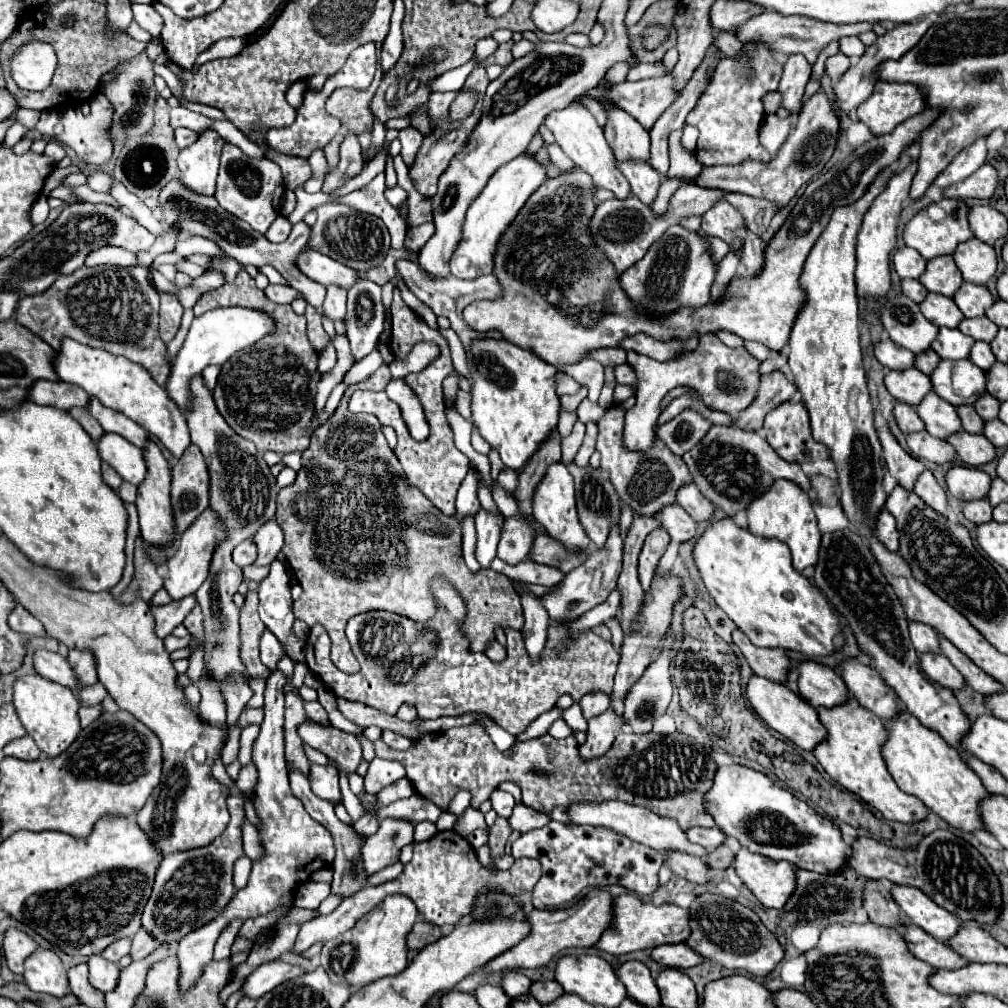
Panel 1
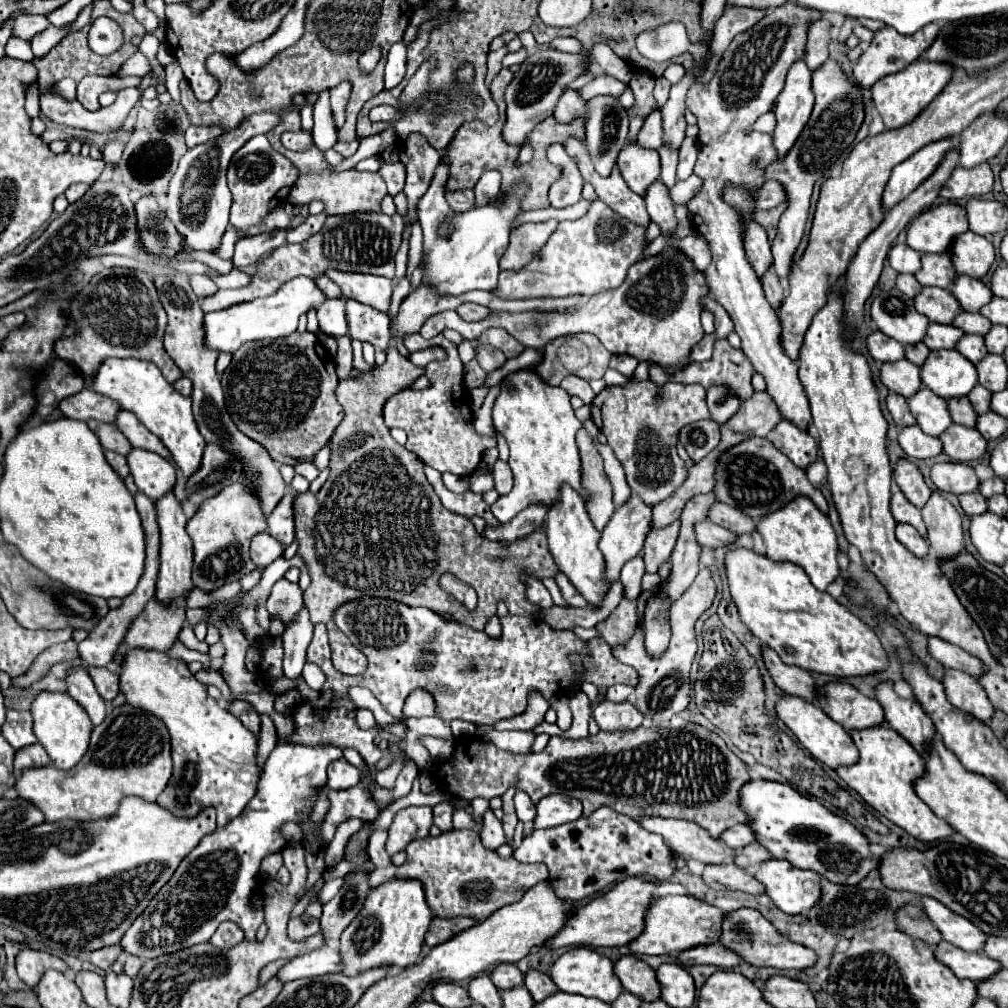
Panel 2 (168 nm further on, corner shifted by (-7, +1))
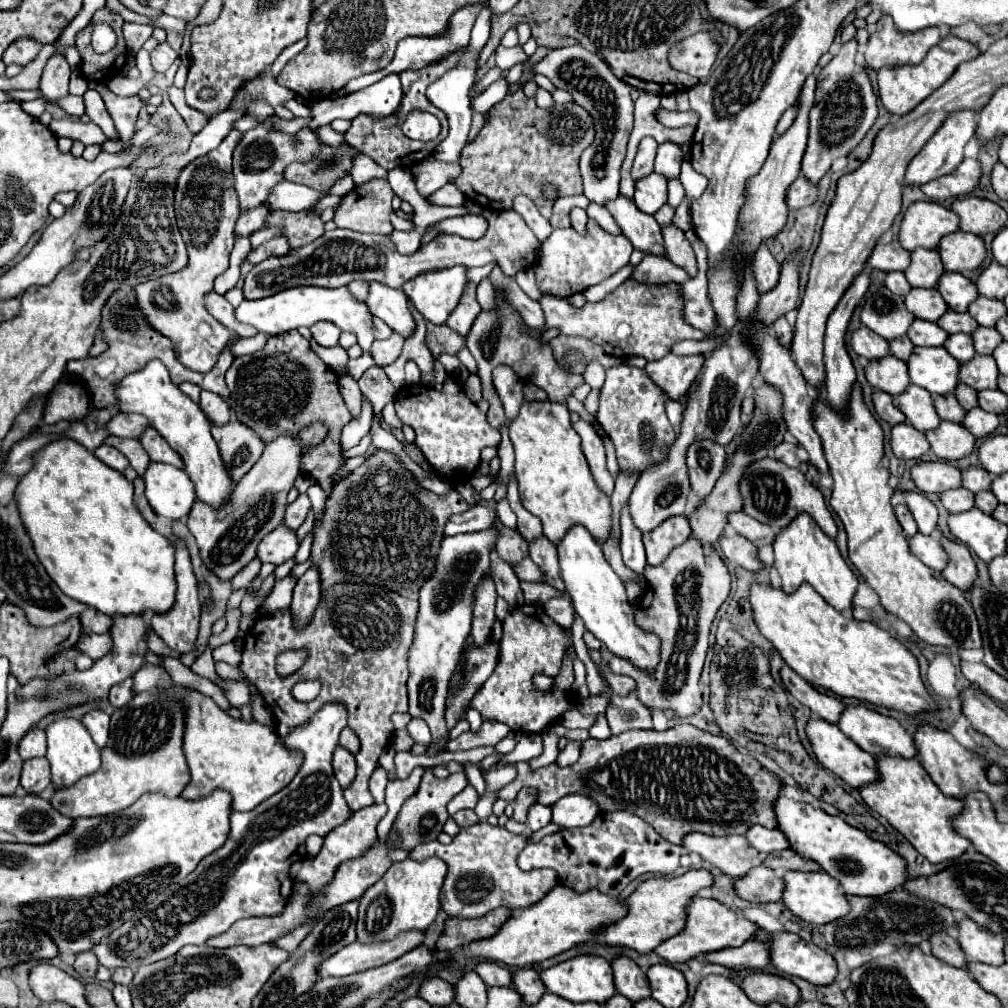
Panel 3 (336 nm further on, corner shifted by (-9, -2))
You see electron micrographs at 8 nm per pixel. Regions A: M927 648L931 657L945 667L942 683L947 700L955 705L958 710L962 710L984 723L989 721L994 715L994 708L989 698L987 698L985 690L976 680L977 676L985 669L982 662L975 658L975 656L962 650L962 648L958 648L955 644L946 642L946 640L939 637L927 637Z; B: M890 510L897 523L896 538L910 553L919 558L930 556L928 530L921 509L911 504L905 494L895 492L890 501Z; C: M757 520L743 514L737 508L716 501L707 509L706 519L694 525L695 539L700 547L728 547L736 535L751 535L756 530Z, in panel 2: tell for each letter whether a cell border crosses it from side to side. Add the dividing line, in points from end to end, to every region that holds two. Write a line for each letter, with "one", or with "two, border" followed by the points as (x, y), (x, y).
A: two, border (945, 667), (963, 669), (975, 678)
B: two, border (898, 523), (905, 522), (912, 525), (927, 541)
C: two, border (705, 519), (717, 523), (736, 534)

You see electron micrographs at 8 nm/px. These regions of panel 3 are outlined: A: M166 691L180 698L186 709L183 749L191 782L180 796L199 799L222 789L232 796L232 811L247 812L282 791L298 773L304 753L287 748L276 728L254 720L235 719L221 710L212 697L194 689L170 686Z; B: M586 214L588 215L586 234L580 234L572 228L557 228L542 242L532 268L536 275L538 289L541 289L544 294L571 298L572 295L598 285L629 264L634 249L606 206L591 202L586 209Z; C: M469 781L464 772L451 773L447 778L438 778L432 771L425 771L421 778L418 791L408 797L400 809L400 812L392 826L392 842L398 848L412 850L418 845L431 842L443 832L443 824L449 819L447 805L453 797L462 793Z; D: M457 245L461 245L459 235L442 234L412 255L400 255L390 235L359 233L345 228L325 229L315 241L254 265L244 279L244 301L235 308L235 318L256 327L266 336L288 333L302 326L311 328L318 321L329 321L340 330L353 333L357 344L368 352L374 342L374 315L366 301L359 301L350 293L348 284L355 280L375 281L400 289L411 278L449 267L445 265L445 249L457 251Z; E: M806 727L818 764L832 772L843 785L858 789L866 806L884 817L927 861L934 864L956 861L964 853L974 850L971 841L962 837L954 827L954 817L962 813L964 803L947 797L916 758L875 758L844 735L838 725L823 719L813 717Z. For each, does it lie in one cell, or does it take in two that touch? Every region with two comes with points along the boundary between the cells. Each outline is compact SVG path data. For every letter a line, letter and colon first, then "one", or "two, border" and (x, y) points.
A: one
B: two, border (588, 220), (593, 219), (603, 229), (621, 234)
C: one
D: two, border (347, 286), (323, 287), (301, 285), (285, 288), (262, 298), (244, 300)
E: two, border (877, 758), (877, 779), (861, 786), (858, 790)

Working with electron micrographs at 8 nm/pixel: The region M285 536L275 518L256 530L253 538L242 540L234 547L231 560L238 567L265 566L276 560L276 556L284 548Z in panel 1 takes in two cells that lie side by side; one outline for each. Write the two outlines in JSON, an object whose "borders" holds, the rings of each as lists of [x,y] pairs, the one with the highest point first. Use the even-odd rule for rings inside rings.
{"borders":[[[[275,518],[263,523],[263,525],[256,530],[253,539],[258,549],[258,558],[256,558],[253,566],[269,567],[284,548],[285,536]]],[[[253,538],[242,540],[242,543],[234,547],[231,554],[231,560],[240,568],[253,566],[256,558],[258,558],[258,549]]]]}

